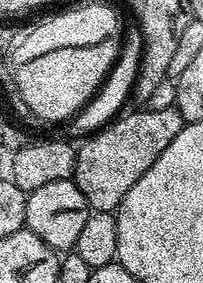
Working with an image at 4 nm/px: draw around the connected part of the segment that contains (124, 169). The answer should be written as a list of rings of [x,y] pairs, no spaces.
[[[175,106],[130,110],[121,113],[95,134],[85,137],[81,141],[84,143],[79,143],[74,181],[92,212],[101,210],[110,214],[119,210],[126,192],[130,192],[130,188],[134,188],[134,184],[146,176],[154,160],[158,160],[158,156],[170,148],[170,140],[174,140],[174,136],[178,136],[185,126]]]

